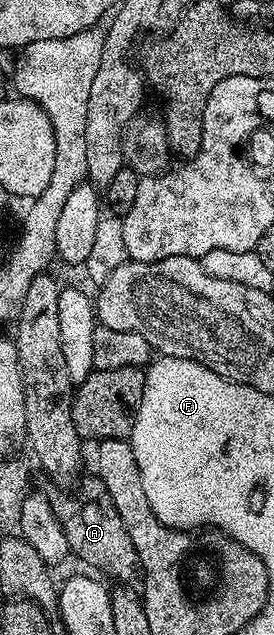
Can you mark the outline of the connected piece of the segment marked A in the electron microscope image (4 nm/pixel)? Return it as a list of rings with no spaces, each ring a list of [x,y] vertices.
[[[99,478],[92,480],[81,479],[75,489],[76,496],[52,496],[50,503],[52,512],[58,518],[62,530],[66,534],[68,551],[77,556],[84,564],[89,564],[97,573],[108,576],[121,576],[128,580],[137,575],[138,561],[136,551],[130,542],[130,534],[106,490],[106,486]]]

